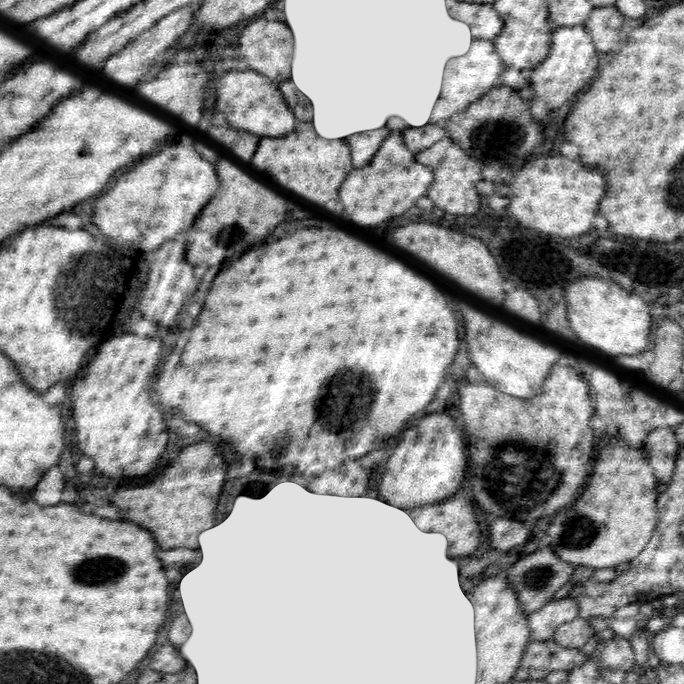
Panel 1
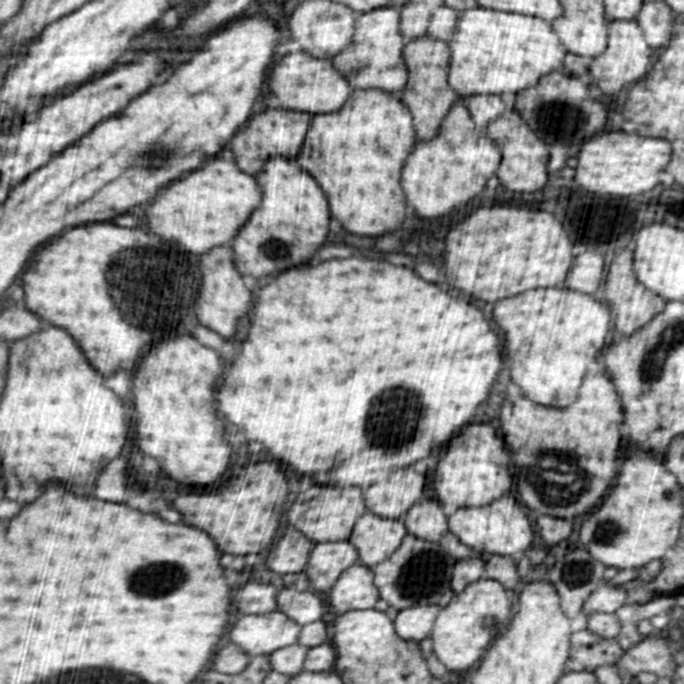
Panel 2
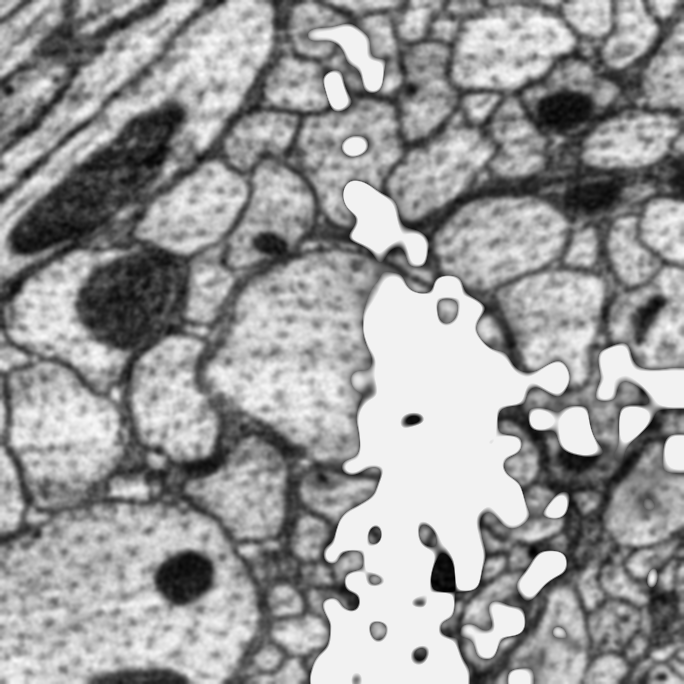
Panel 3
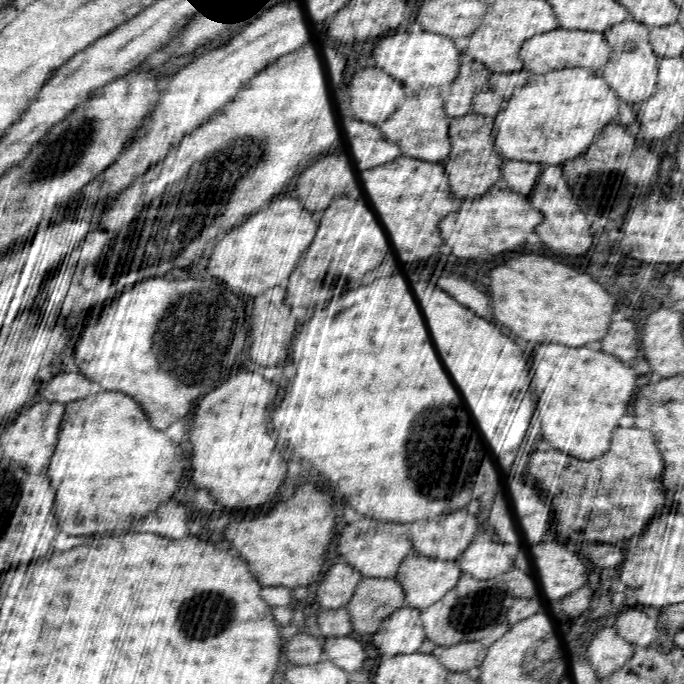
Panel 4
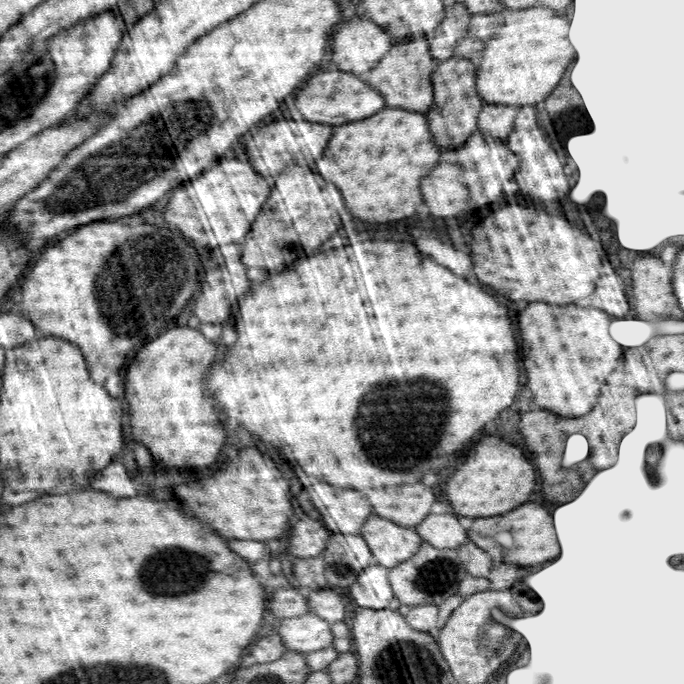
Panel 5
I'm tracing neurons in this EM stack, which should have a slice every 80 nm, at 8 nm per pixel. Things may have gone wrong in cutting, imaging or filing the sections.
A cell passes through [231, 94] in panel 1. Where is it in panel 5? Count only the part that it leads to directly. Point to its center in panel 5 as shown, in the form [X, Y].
[333, 97]

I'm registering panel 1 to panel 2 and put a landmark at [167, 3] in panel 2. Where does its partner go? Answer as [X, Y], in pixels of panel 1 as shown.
[111, 20]

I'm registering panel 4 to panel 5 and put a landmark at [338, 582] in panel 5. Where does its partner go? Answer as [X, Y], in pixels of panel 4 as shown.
[366, 632]

